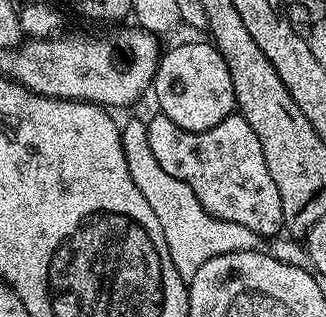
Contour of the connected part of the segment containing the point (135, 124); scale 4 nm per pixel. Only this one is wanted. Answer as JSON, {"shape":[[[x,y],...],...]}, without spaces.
{"shape":[[[143,119],[123,121],[120,137],[130,178],[134,178],[134,186],[138,186],[142,198],[146,198],[150,210],[157,215],[162,234],[166,237],[170,258],[173,259],[175,269],[186,282],[192,280],[199,266],[204,265],[210,258],[228,253],[260,252],[276,261],[286,262],[299,268],[307,267],[307,249],[299,241],[288,236],[268,239],[255,234],[249,227],[236,222],[226,222],[225,219],[218,219],[209,214],[198,202],[194,190],[186,186],[186,182],[178,182],[178,178],[166,174],[166,170],[158,166],[158,158],[154,158],[148,145],[148,126]]]}

